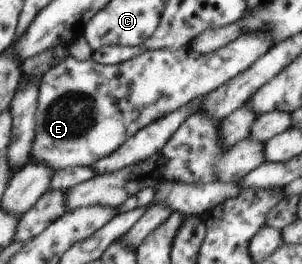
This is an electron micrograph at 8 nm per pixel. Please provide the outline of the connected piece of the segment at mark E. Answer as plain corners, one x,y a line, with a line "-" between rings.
256,30
244,32
224,47
205,54
188,46
150,50
118,65
101,64
96,59
78,61
73,56
68,57
48,71
38,83
37,128
31,159
50,166
56,172
76,166
93,166
99,159
116,151
143,127
176,111
198,96
206,96
246,71
271,48
272,43
273,39
264,30

